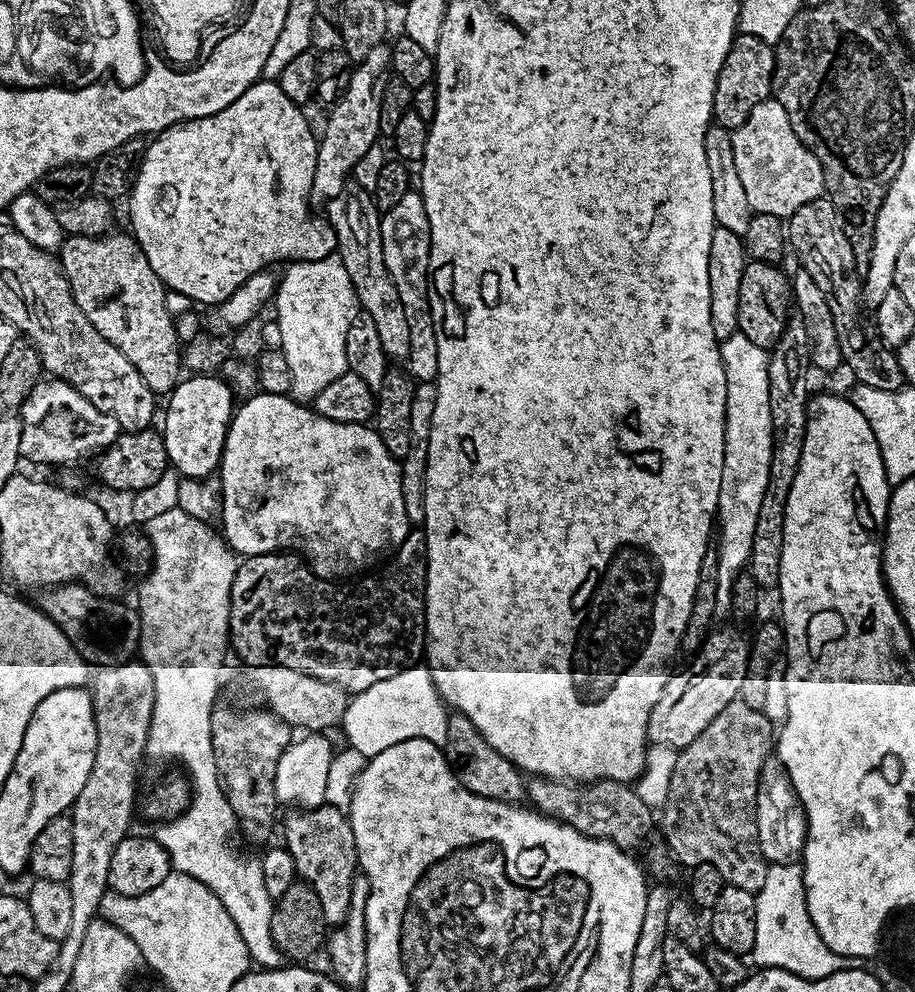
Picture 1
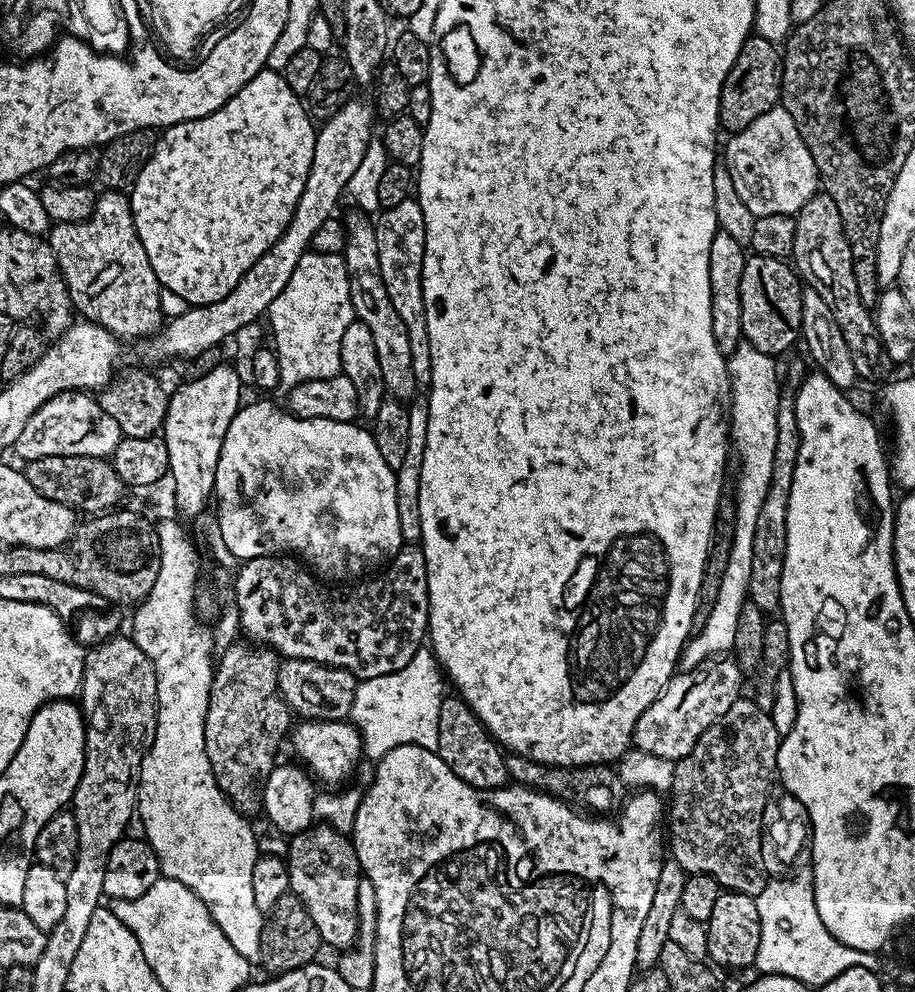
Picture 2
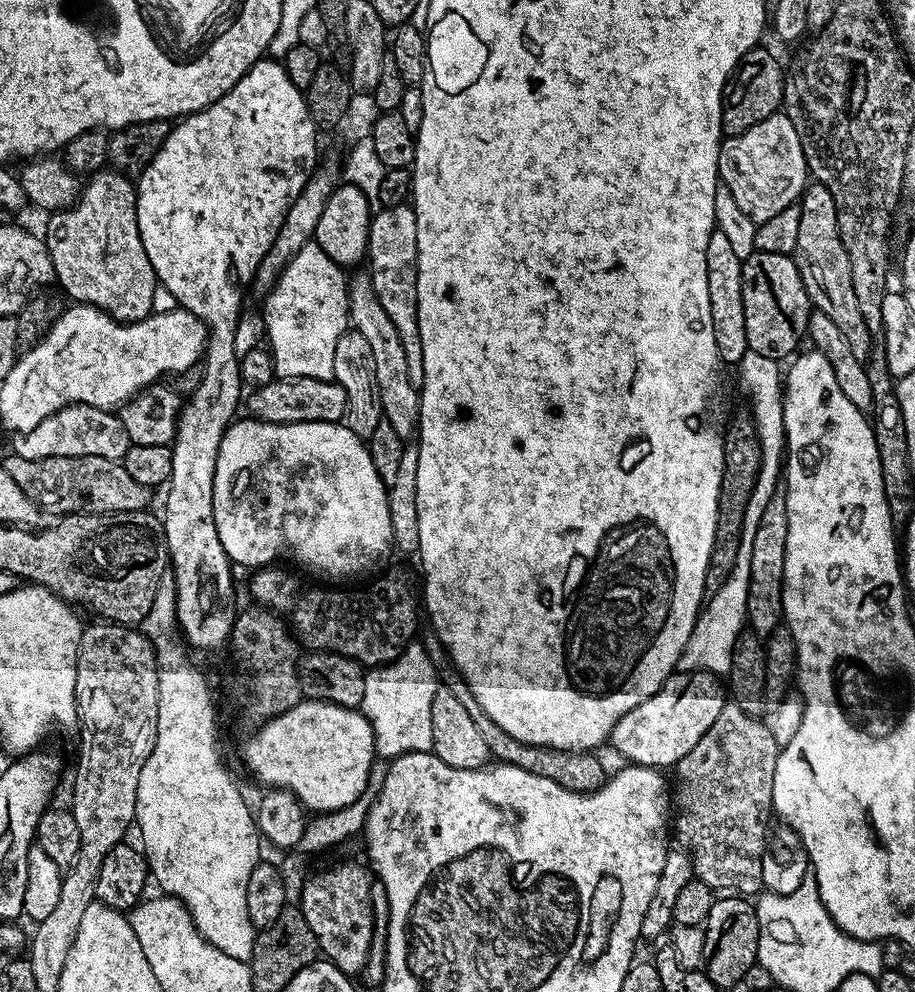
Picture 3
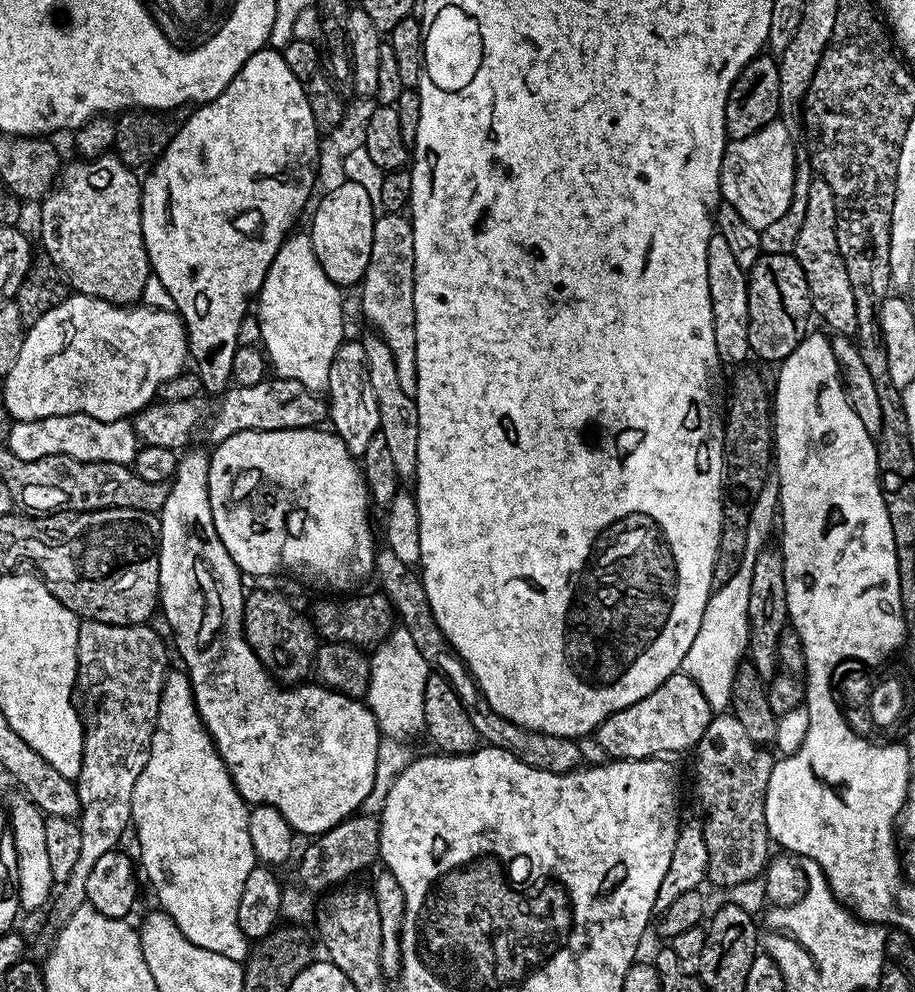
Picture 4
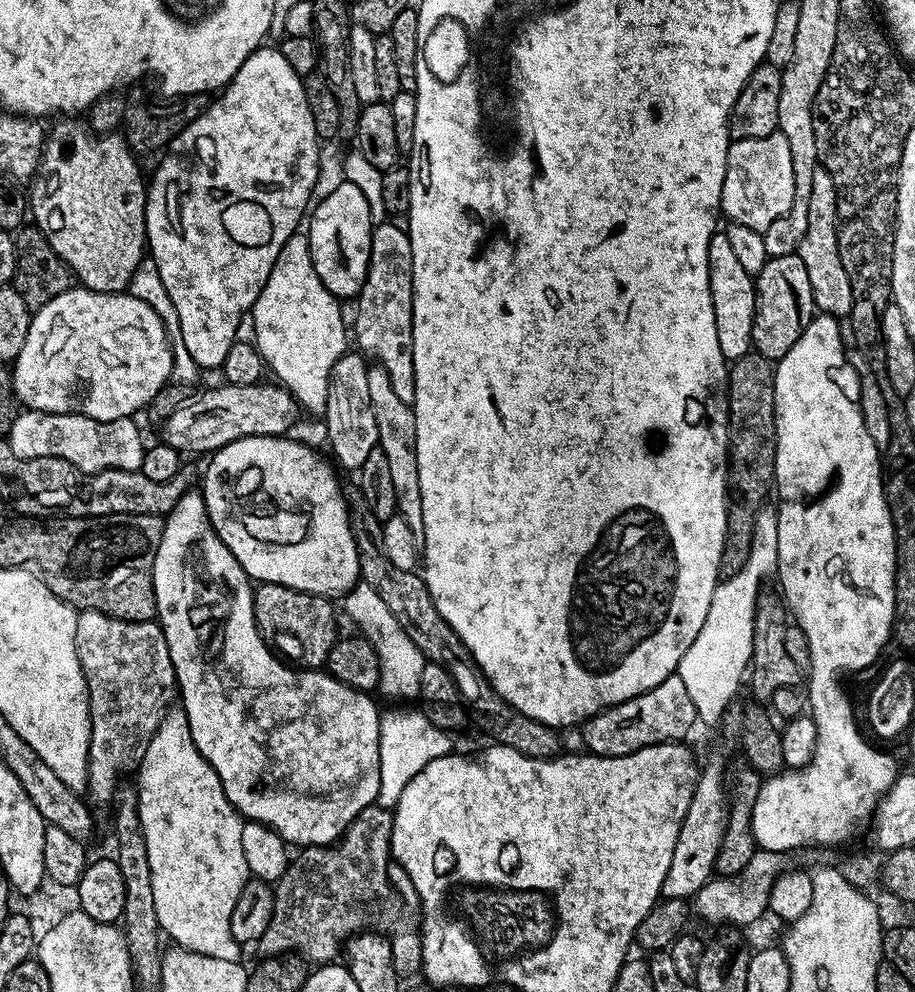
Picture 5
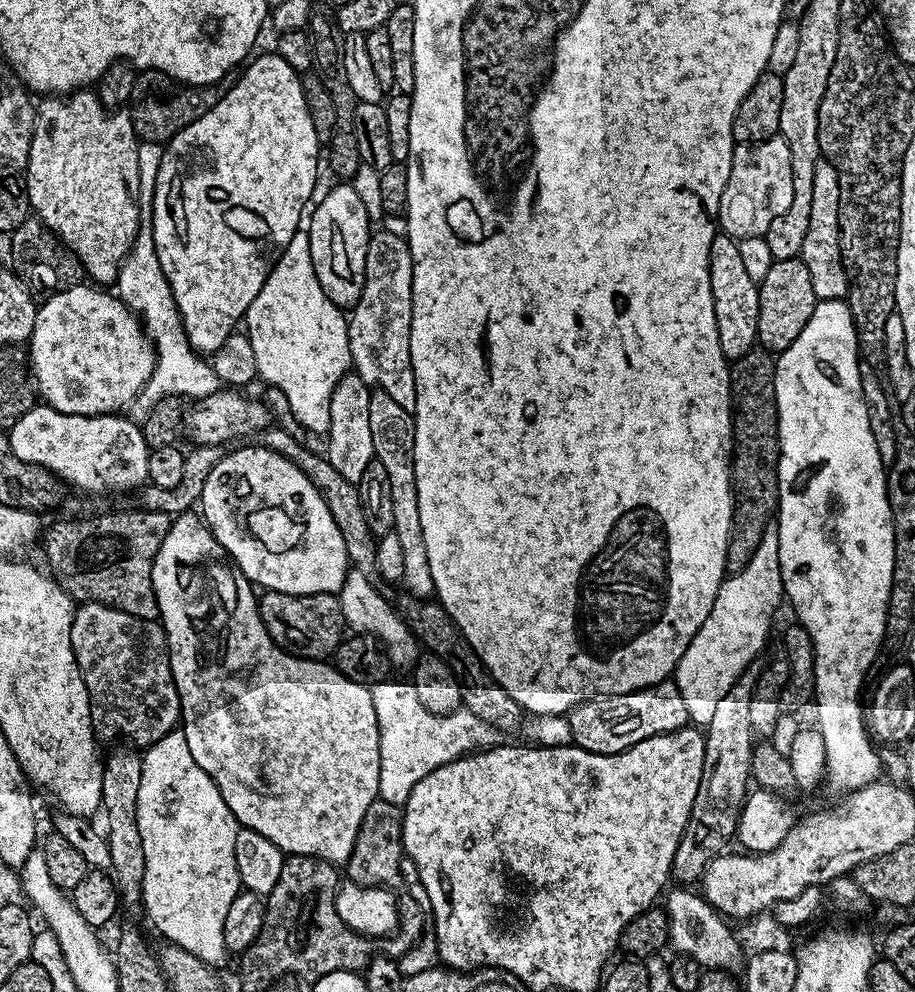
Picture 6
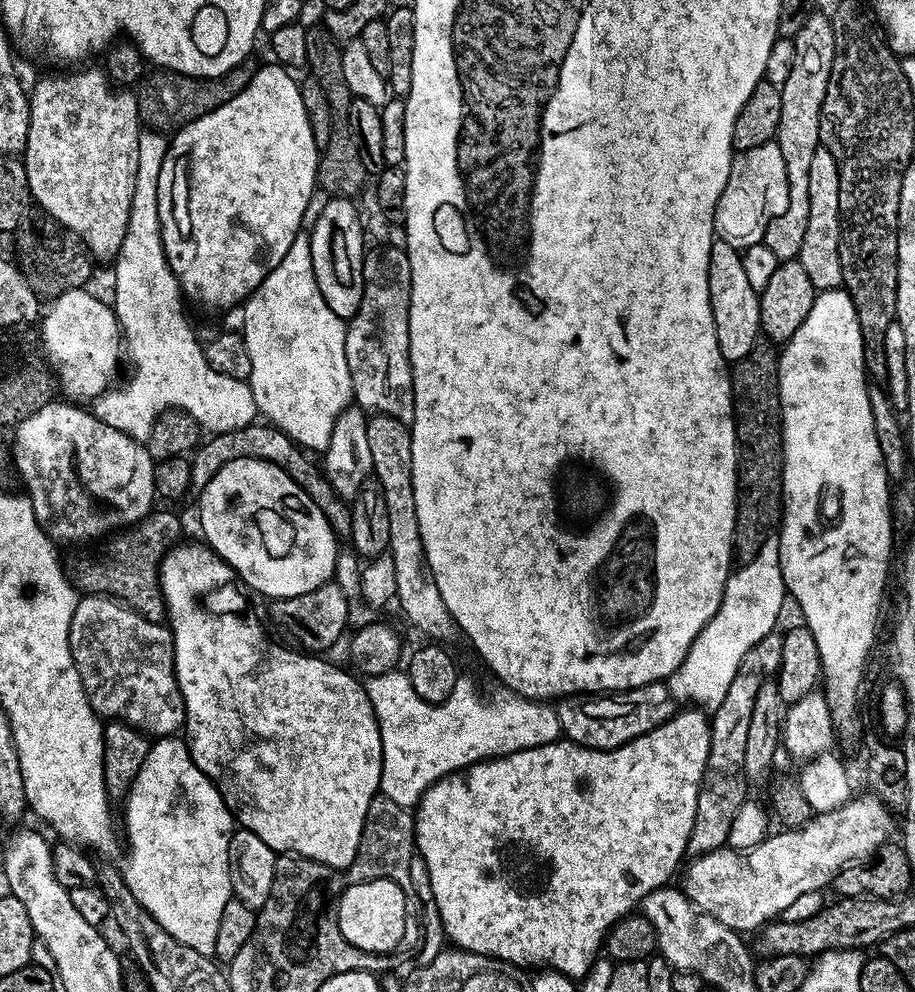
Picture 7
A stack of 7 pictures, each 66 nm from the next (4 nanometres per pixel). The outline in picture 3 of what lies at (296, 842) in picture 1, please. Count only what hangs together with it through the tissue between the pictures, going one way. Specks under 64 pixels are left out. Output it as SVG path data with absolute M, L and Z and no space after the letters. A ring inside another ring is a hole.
M344 860L341 864L332 864L325 872L316 872L304 884L300 892L298 907L301 914L314 930L314 938L318 942L323 959L345 974L360 974L367 966L370 954L372 935L374 934L375 918L373 916L371 886L374 881L373 873L367 863L359 864L356 860Z

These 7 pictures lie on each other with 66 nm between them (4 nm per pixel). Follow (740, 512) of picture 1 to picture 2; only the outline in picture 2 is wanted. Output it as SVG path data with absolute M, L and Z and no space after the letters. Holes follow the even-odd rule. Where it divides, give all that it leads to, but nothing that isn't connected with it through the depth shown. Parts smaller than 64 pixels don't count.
M741 343L740 347L727 357L728 378L732 382L732 402L730 405L730 440L734 445L734 456L740 459L740 473L736 476L736 521L734 522L734 546L730 546L730 559L726 564L726 571L722 574L721 589L718 590L717 601L707 618L706 624L699 629L685 644L680 657L677 660L677 669L688 672L694 666L698 666L704 660L729 653L734 642L734 633L743 602L747 599L750 578L751 556L754 555L754 525L762 507L762 498L766 498L766 486L770 482L770 466L772 465L772 442L774 439L774 392L772 396L772 384L764 380L759 384L760 372L756 369L756 363L761 363L760 353L753 352L748 343Z

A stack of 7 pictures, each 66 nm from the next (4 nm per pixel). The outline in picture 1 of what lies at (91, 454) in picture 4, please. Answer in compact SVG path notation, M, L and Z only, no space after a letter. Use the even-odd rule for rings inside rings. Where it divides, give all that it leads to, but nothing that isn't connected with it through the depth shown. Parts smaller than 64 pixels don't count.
M55 378L32 389L18 409L20 417L20 454L36 464L64 464L87 452L99 453L114 443L122 430L110 414L102 414L72 385Z

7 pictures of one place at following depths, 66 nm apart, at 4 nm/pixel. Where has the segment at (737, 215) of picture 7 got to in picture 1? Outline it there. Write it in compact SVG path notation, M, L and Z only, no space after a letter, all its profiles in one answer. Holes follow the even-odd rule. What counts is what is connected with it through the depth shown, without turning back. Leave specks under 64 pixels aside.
M769 98L758 102L754 110L750 110L750 118L742 122L732 132L734 146L734 167L738 170L738 179L742 181L742 190L746 190L746 202L750 202L753 213L774 214L781 218L794 215L806 202L814 202L825 195L824 167L814 158L814 154L794 134L794 126L790 126L790 118L786 110L782 110L782 102Z

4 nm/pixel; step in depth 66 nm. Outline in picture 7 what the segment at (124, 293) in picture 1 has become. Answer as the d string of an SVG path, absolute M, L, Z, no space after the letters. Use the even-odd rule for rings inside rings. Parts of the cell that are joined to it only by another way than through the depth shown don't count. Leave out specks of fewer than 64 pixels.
M92 66L60 70L57 76L44 76L30 88L30 130L22 159L33 201L59 224L78 234L97 261L112 262L120 253L130 222L142 121L137 93L114 86L103 67L88 67Z

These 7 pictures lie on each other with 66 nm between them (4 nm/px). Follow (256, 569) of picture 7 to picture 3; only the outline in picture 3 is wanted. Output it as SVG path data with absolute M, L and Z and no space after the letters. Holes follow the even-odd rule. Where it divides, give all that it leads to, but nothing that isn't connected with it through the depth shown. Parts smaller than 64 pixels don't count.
M243 419L229 424L224 431L214 470L212 517L229 561L255 570L285 556L332 580L356 580L370 575L380 560L387 558L388 551L393 551L394 545L388 488L378 470L374 470L374 458L370 458L367 443L344 422L275 424Z

